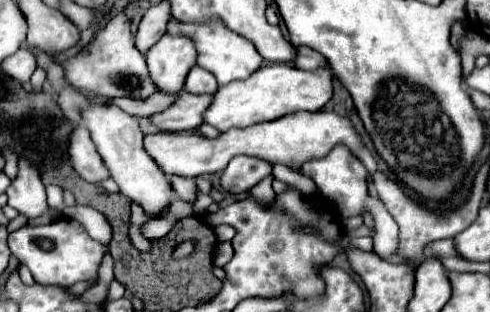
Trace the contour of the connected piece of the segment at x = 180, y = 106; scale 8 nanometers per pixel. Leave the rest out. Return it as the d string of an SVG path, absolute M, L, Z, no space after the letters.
M182 90L174 106L170 106L166 112L150 116L150 122L168 132L194 130L204 122L204 112L210 106L212 98L214 94L190 94Z

